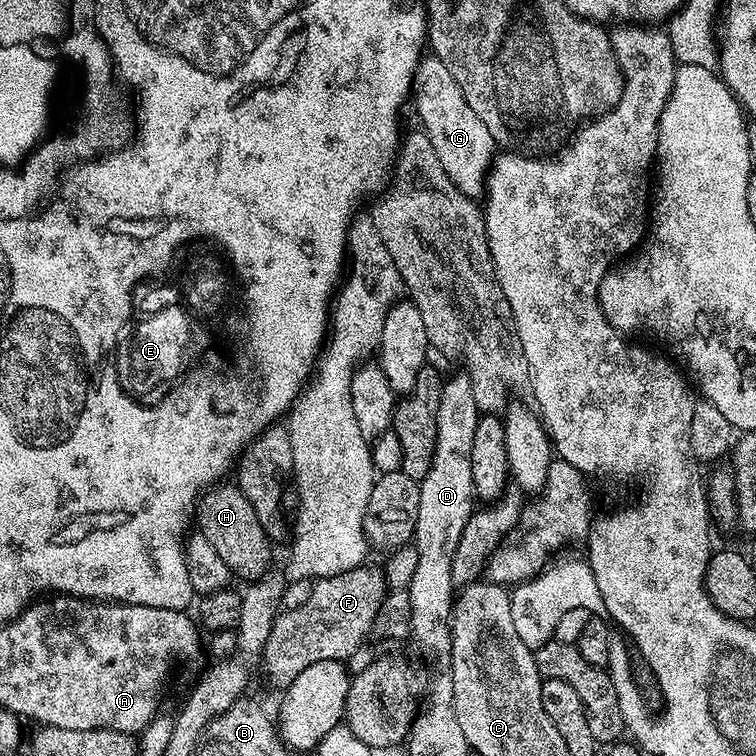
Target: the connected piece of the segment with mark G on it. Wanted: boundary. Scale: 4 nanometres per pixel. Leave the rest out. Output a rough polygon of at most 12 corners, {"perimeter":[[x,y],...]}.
{"perimeter":[[438,57],[416,68],[414,104],[442,170],[485,195],[498,145]]}

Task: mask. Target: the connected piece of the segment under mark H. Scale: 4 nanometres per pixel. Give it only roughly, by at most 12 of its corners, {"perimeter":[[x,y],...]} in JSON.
{"perimeter":[[235,483],[201,495],[194,524],[236,580],[260,580],[274,544]]}

